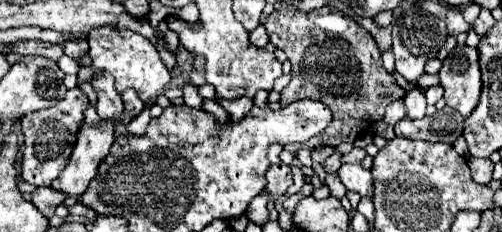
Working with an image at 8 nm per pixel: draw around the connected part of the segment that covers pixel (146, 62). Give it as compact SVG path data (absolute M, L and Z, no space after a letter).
M96 27L88 33L88 43L90 43L88 55L92 59L92 65L88 67L90 77L108 71L116 81L114 85L118 93L124 93L126 89L134 89L140 95L140 99L150 105L172 79L171 72L160 59L156 47L140 33L120 31L114 27Z

